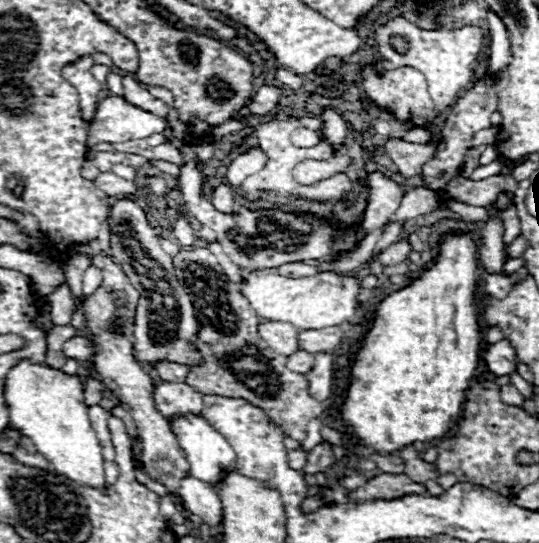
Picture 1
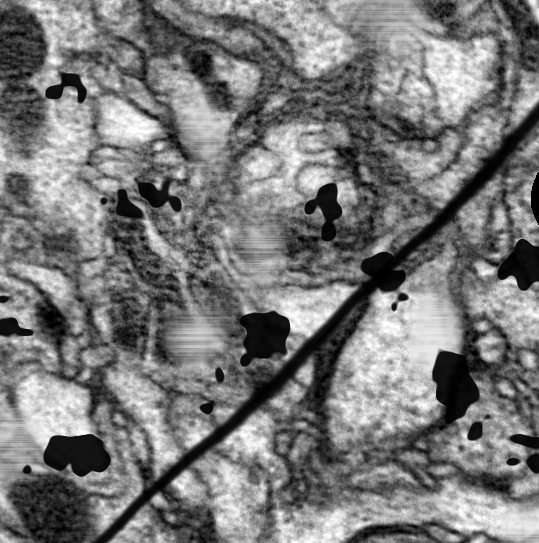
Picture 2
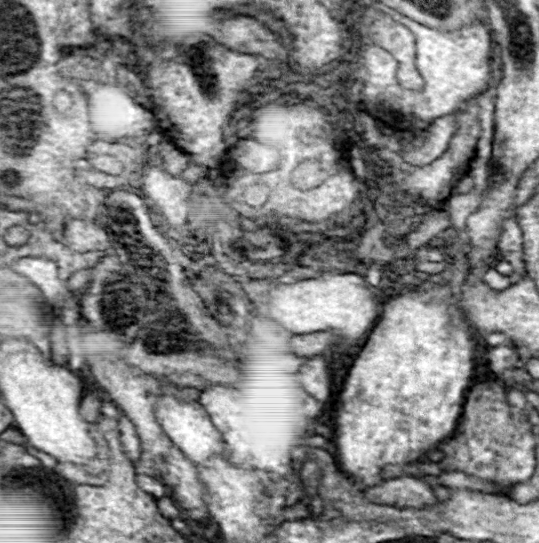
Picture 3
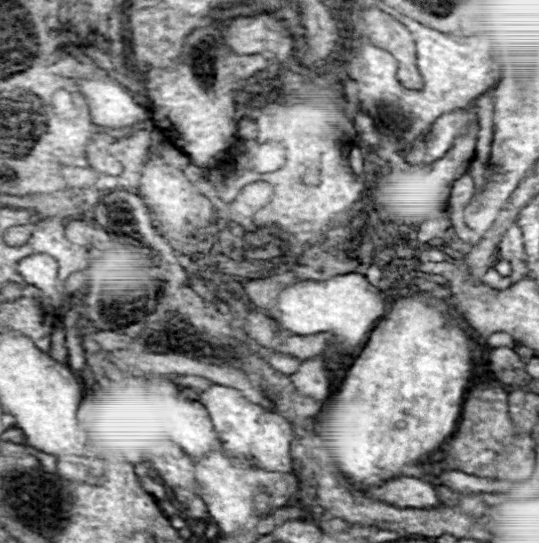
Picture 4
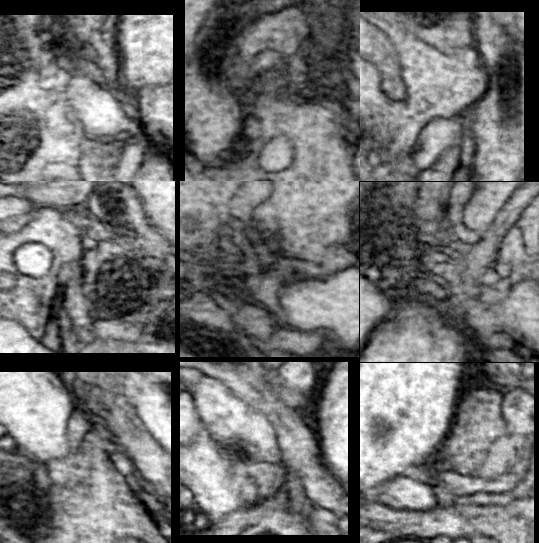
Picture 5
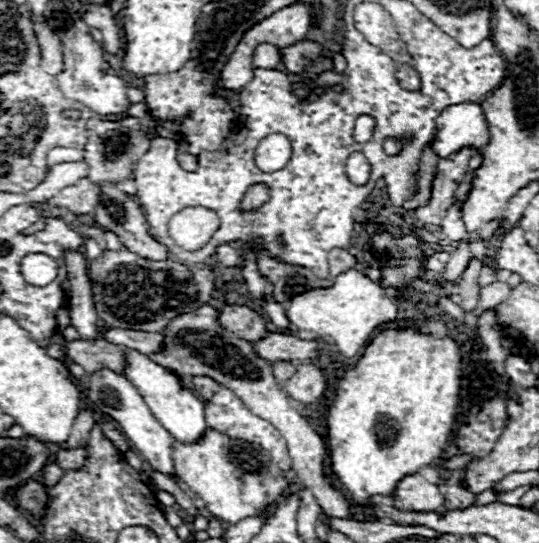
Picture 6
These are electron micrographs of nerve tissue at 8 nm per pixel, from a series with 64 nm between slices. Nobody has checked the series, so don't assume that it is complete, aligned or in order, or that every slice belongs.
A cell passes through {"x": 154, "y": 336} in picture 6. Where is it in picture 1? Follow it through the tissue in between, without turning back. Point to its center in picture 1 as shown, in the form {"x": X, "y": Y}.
{"x": 82, "y": 349}

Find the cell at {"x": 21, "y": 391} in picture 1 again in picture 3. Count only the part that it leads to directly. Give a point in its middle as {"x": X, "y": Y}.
{"x": 45, "y": 397}

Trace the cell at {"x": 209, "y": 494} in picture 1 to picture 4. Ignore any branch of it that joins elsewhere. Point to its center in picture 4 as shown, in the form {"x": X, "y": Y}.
{"x": 174, "y": 467}

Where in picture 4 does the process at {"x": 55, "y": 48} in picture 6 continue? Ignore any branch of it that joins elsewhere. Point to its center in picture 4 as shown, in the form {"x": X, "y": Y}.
{"x": 69, "y": 68}

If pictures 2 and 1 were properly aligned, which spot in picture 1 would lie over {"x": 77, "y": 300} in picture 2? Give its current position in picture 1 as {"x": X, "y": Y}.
{"x": 68, "y": 291}

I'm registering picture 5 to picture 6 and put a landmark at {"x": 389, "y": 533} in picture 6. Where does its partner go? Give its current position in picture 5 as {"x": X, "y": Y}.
{"x": 384, "y": 534}

